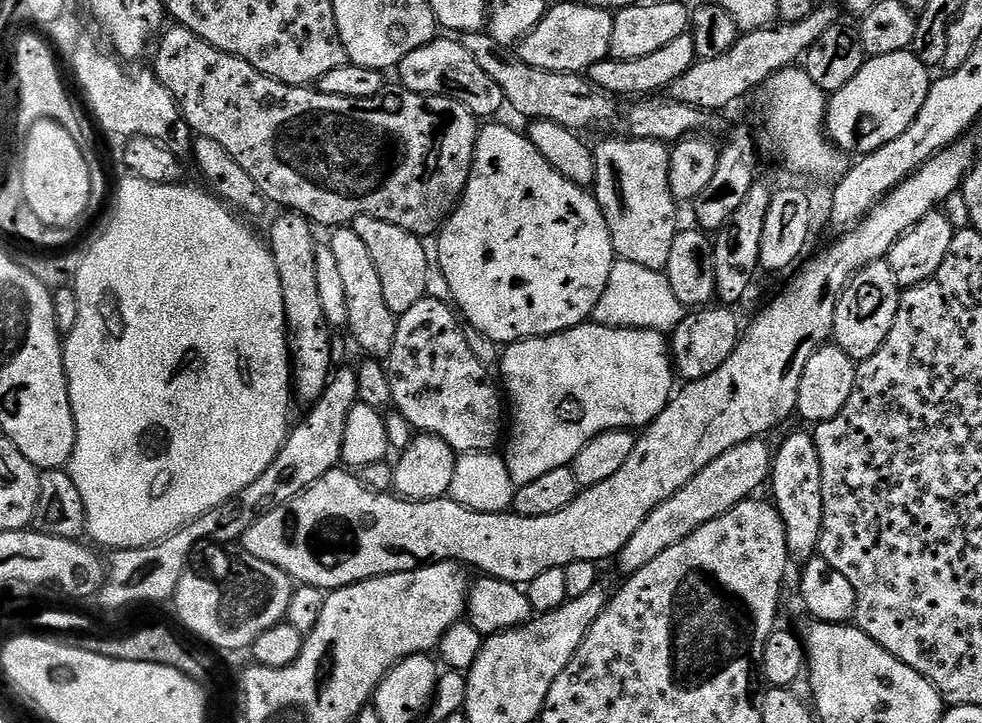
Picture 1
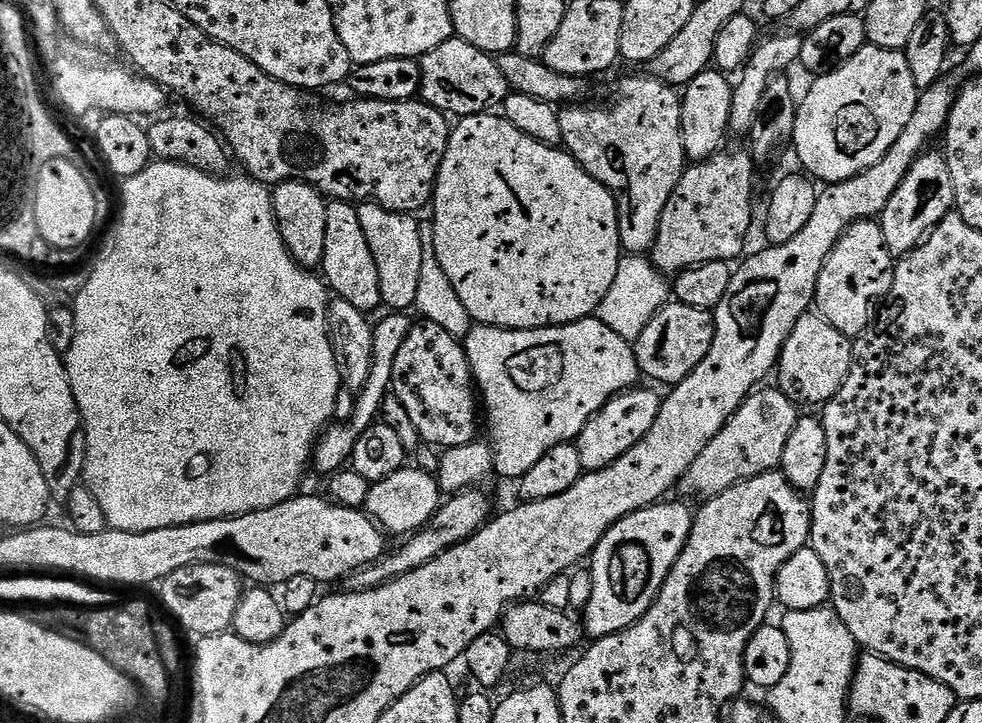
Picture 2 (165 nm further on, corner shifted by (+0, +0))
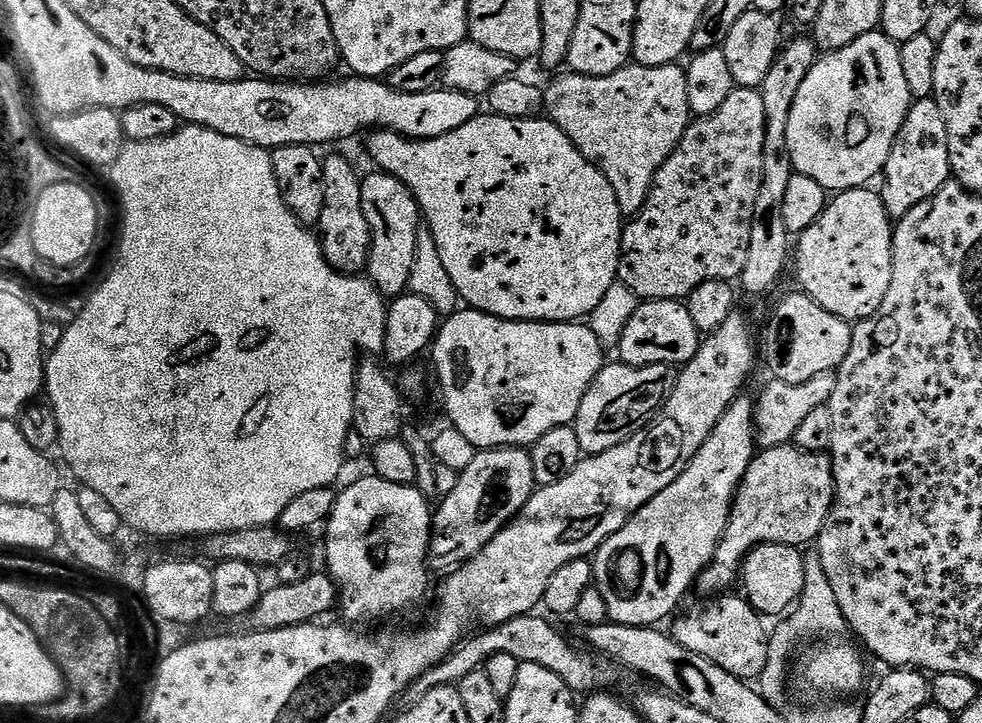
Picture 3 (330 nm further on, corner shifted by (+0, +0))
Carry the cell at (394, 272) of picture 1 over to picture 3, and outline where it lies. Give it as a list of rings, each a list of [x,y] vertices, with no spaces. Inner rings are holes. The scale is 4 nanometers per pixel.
[[[372,170],[369,176],[361,179],[362,186],[362,214],[366,214],[366,222],[370,226],[372,235],[372,249],[368,255],[367,279],[372,281],[380,295],[385,298],[395,298],[409,291],[411,272],[414,270],[416,251],[418,250],[418,232],[422,223],[420,207],[412,196],[411,190],[402,183],[397,176],[391,176],[388,172]]]

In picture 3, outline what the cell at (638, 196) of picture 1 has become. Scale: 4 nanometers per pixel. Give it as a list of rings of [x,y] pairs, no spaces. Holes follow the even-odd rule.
[[[632,62],[628,67],[605,76],[583,76],[571,70],[556,74],[544,88],[544,112],[576,149],[614,186],[621,217],[637,216],[652,189],[654,174],[682,142],[682,134],[693,119],[688,93],[688,74],[679,63],[666,66],[642,66]]]

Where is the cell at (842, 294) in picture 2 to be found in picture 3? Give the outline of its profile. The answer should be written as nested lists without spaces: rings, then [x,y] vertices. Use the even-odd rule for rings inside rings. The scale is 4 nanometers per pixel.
[[[865,186],[835,193],[818,222],[799,233],[794,244],[794,268],[804,295],[843,320],[870,318],[890,290],[893,231],[879,191]]]

